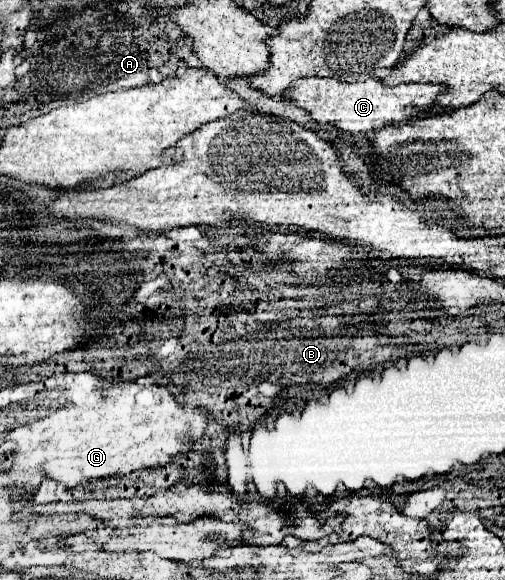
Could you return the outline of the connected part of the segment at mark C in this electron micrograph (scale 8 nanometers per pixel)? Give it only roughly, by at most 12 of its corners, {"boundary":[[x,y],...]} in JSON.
{"boundary":[[306,78],[286,96],[348,134],[426,116],[444,84]]}

